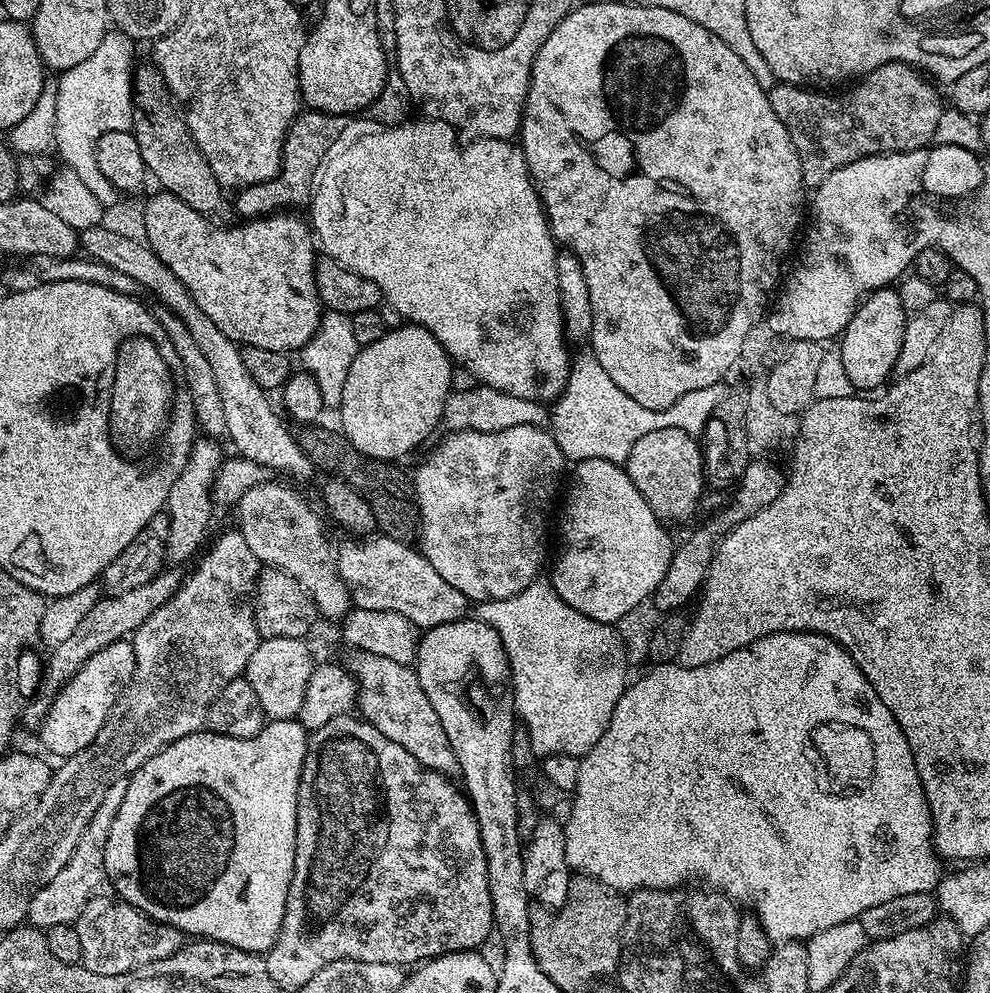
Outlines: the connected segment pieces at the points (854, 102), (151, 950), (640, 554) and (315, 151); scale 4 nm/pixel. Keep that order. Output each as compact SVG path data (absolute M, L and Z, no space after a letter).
M883 64L853 84L856 85L845 96L823 96L820 93L823 91L808 86L787 85L788 133L794 142L794 150L798 150L802 178L809 189L819 188L822 182L826 182L826 178L830 178L830 174L834 174L834 170L842 170L842 166L850 166L850 162L861 160L864 156L879 156L885 152L913 152L929 147L934 141L934 130L938 130L938 118L942 118L945 105L940 104L940 96L935 88L937 85L921 75L913 65Z
M97 894L87 900L74 927L78 930L78 939L82 942L80 963L94 970L94 974L126 974L140 966L170 958L186 943L183 932L169 924L158 923L115 894Z
M586 458L575 461L568 493L563 493L564 513L560 516L560 553L550 564L552 589L566 606L574 606L578 614L603 624L615 625L616 620L628 616L644 599L656 591L658 582L670 566L674 540L668 537L665 525L646 506L646 498L638 494L638 486L630 482L627 471L606 458Z
M304 110L293 120L288 128L282 150L280 173L266 182L258 182L254 186L239 189L234 196L234 212L244 220L255 220L273 215L277 210L300 210L312 199L314 185L328 155L330 146L349 129L348 116L332 116L328 112Z

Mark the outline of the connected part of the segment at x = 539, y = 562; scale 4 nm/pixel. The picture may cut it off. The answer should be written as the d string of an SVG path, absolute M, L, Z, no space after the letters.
M534 424L497 432L448 432L445 437L417 466L416 476L414 472L416 505L420 508L419 551L470 602L509 600L533 584L543 568L545 571L549 559L548 515L552 503L558 500L556 487L566 467L564 455L551 431Z

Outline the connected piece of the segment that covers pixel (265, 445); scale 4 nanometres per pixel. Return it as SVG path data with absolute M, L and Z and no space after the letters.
M103 227L82 228L78 232L78 248L89 260L97 260L124 274L130 274L130 277L141 284L145 293L153 292L160 299L159 303L171 309L184 323L186 330L190 330L194 342L198 342L198 347L202 349L202 355L210 361L210 366L214 369L218 394L222 394L222 410L226 410L224 430L227 439L232 439L239 455L245 456L250 462L258 462L275 473L290 472L294 476L308 476L314 472L313 462L300 448L299 439L293 433L292 436L288 433L287 426L280 421L281 413L272 409L272 404L268 401L271 399L264 388L258 386L258 382L250 378L246 366L242 366L240 348L233 340L226 338L226 334L222 334L222 330L218 330L218 326L214 326L214 322L210 322L206 314L202 314L198 302L194 302L174 270L170 270L170 266L166 266L166 262L162 262L162 258L158 258L158 254L154 254L154 250L145 241L122 238Z

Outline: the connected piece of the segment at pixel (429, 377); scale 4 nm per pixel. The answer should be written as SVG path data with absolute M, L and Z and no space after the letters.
M401 323L401 328L393 327L382 338L378 338L378 342L370 342L363 345L357 351L354 363L350 365L350 374L346 374L346 386L342 390L342 402L338 409L340 415L339 427L342 429L348 441L356 447L363 456L369 456L375 460L386 460L389 462L399 461L399 456L404 456L407 452L412 452L432 431L437 427L441 427L444 419L444 407L446 406L446 398L451 388L451 374L454 367L454 361L448 357L448 351L442 346L442 342L438 342L438 338L434 338L434 334L430 334L430 330L420 327L418 324Z

